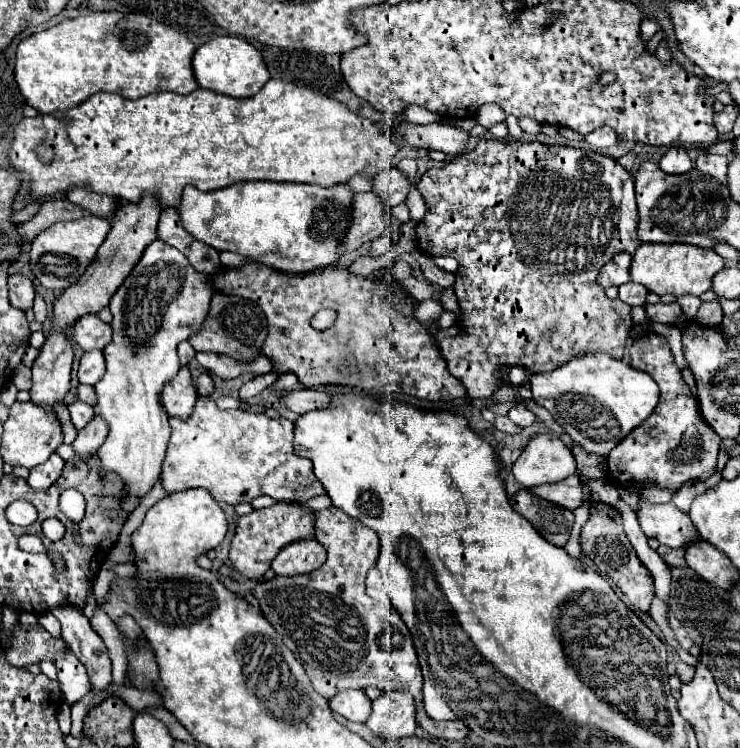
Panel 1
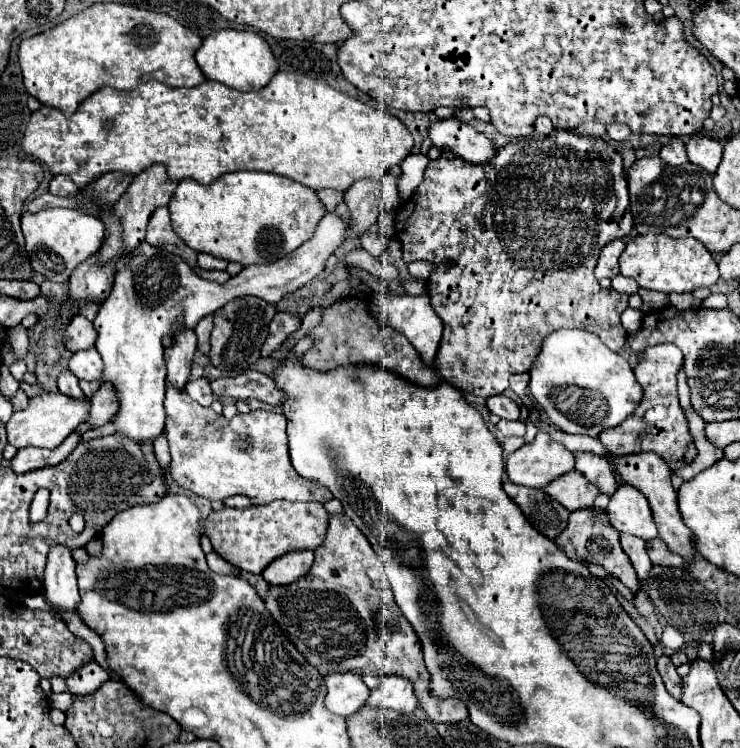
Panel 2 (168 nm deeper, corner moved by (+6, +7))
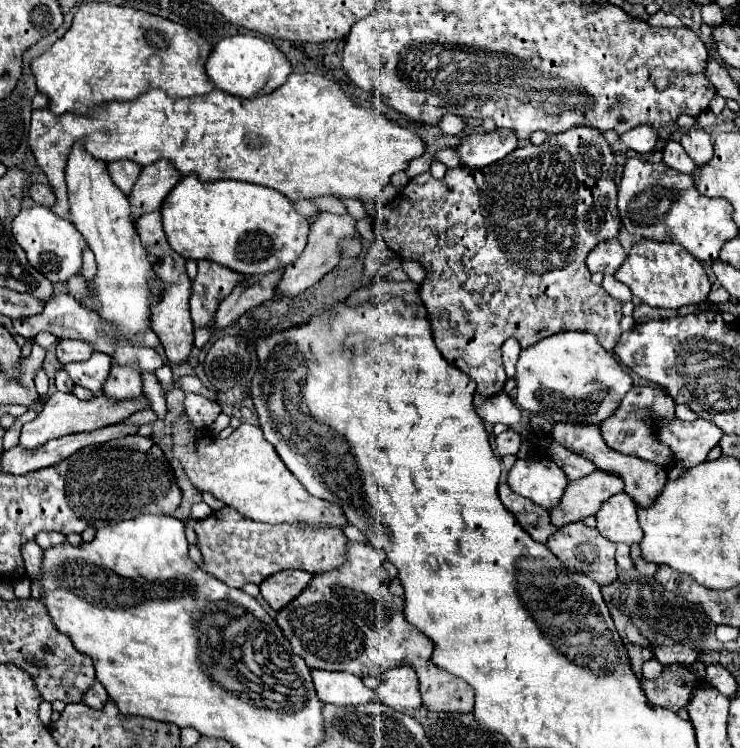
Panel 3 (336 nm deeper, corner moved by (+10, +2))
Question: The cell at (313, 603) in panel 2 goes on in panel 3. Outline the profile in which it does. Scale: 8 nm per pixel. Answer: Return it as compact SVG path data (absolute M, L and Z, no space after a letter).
M348 541L346 561L322 575L314 575L308 587L286 607L282 607L276 615L276 623L282 629L284 637L290 641L290 647L296 655L300 655L310 669L324 669L324 671L348 671L358 677L374 675L380 677L380 673L386 673L394 667L414 667L420 681L420 695L422 705L428 711L438 713L470 713L474 707L474 695L472 689L454 675L448 675L446 671L440 671L430 661L432 655L432 641L416 631L404 615L402 615L402 599L394 597L388 591L388 573L386 573L386 557L380 549L372 545L364 545L358 541Z

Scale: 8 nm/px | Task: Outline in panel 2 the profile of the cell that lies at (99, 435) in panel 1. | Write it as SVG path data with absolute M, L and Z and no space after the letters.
M102 382L100 388L96 390L96 394L92 396L88 424L92 424L92 428L104 426L116 414L118 406L120 406L120 402L116 402L116 390L112 390L112 386L108 386L108 382Z

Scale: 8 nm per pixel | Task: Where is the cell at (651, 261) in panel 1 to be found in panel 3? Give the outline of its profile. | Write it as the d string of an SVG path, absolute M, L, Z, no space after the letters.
M640 239L632 245L626 261L616 271L616 279L626 283L642 303L662 309L696 305L706 301L710 293L710 279L702 263L692 253L678 243L660 243L652 239Z

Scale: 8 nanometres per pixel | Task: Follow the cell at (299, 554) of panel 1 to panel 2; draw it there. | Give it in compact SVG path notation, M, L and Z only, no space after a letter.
M304 550L304 552L288 552L274 560L266 570L264 570L264 580L270 586L288 586L302 576L308 574L308 568L314 562L314 554Z

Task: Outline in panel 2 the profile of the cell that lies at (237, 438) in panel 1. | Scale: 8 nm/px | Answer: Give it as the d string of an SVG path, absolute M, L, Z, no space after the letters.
M166 386L166 432L172 454L172 478L186 490L208 500L224 500L234 494L248 496L262 506L274 500L328 502L330 490L318 482L300 478L290 464L286 446L286 418L282 414L254 410L232 420L202 408L184 390Z

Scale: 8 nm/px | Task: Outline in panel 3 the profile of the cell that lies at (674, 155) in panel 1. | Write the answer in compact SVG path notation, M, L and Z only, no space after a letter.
M670 139L670 141L666 143L666 147L662 149L662 161L664 161L668 167L680 171L680 173L692 173L692 171L694 171L692 159L686 155L684 147L682 147L676 139Z

